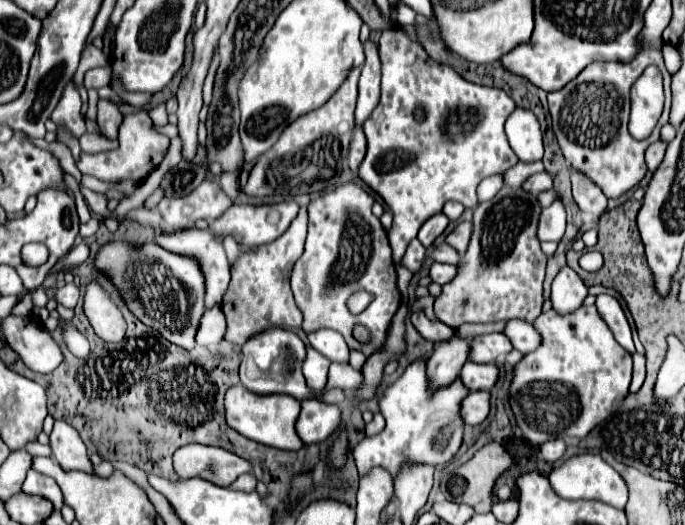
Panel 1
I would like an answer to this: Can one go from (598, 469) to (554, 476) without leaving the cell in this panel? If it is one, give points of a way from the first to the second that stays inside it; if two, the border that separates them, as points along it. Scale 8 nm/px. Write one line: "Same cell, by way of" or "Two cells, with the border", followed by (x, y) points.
Same cell, by way of (576, 480)

